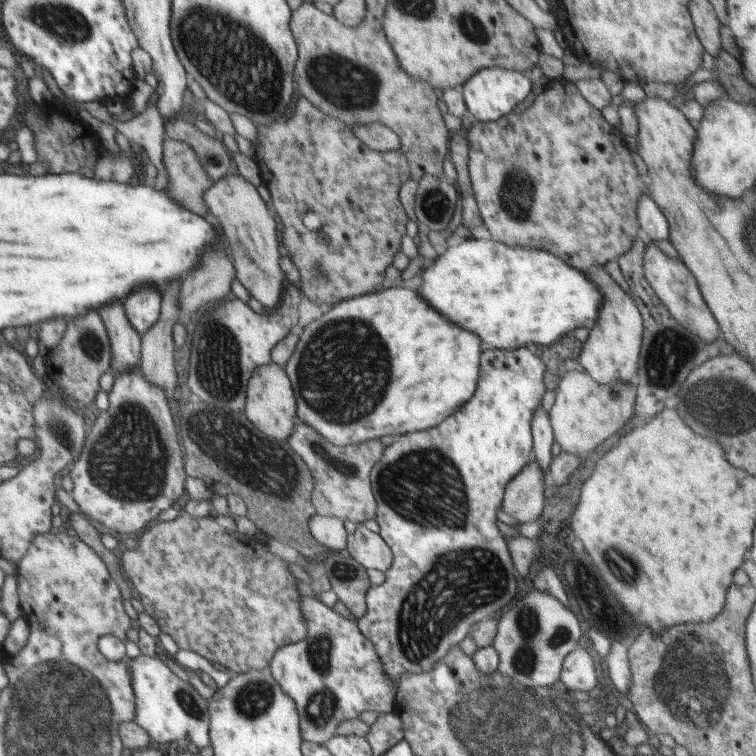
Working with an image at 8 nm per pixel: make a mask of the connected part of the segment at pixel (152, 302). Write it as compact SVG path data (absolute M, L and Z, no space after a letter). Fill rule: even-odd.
M145 288L145 292L137 292L137 296L133 296L133 300L125 302L125 310L127 316L131 320L131 324L137 329L141 335L149 332L149 328L155 326L155 322L159 322L161 316L161 296L159 292Z

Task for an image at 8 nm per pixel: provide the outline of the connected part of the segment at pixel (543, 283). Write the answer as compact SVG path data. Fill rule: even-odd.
M464 239L456 246L444 246L432 261L431 265L423 268L415 292L437 310L443 320L451 320L455 326L461 324L459 328L475 334L489 349L515 350L531 344L559 345L559 338L566 336L567 332L583 326L593 327L603 304L597 286L583 271L571 268L547 251L525 250L491 239Z

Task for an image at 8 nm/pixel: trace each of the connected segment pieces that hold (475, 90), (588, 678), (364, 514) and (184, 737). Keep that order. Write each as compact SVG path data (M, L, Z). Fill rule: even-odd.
M487 68L484 71L476 72L471 79L462 84L461 88L467 114L471 115L475 122L487 123L507 115L515 104L522 102L523 98L529 94L531 84L523 74L519 74L519 71Z
M583 644L570 650L563 658L559 672L559 681L566 690L589 692L600 685L595 678L595 665L591 656L583 649Z
M296 421L294 432L286 441L288 445L301 457L313 479L311 492L311 506L315 514L334 516L364 525L367 520L377 516L377 502L373 498L373 490L369 484L369 473L375 462L381 458L381 442L367 440L365 444L351 446L333 446L325 438L321 438L313 428Z
M145 654L127 660L133 678L133 690L137 694L137 720L151 736L153 743L160 745L176 744L179 750L188 744L195 748L205 748L211 743L211 733L208 713L208 701L203 700L191 684L177 678L177 674L159 657Z

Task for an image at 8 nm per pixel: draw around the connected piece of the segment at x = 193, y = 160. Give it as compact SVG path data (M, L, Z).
M166 138L163 164L167 170L168 182L173 186L173 196L177 196L185 208L203 216L207 208L203 202L203 192L209 190L212 183L203 172L193 150L185 142Z

